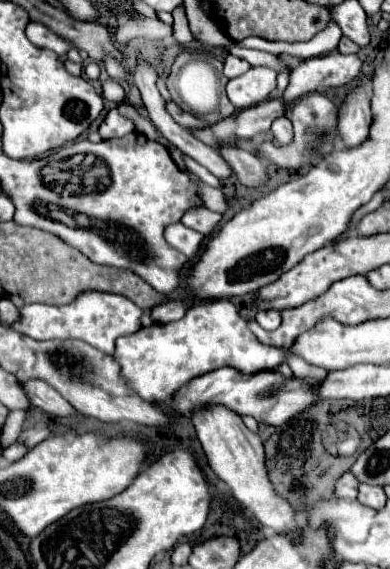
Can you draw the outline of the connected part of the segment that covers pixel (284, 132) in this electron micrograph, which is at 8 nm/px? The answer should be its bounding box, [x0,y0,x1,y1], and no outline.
[271,116,293,146]

